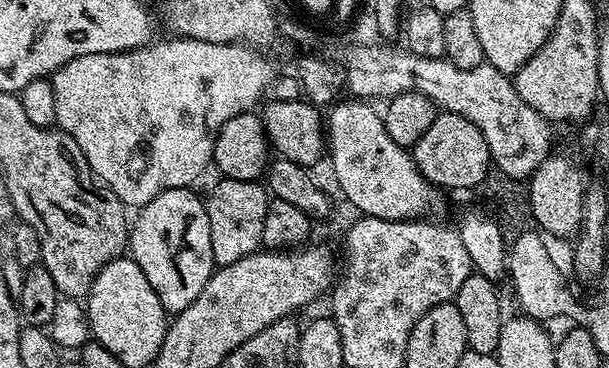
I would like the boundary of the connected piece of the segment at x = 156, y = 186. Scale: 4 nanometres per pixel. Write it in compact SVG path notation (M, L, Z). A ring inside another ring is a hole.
M170 38L167 44L151 43L149 46L135 48L128 52L101 52L100 54L88 54L78 56L73 60L78 65L78 72L82 76L74 76L78 80L78 88L70 88L70 84L53 84L54 88L66 88L66 92L54 92L56 100L62 100L62 104L56 104L56 114L62 112L66 120L57 123L57 127L67 132L76 140L76 145L84 152L88 165L96 176L114 191L126 206L141 206L147 204L152 198L156 198L164 190L169 188L190 188L193 180L207 167L211 167L214 159L214 137L222 128L223 122L236 114L244 114L251 111L254 103L262 96L262 91L269 89L276 79L274 64L261 51L255 50L245 43L213 44L212 42L200 42L185 38Z

